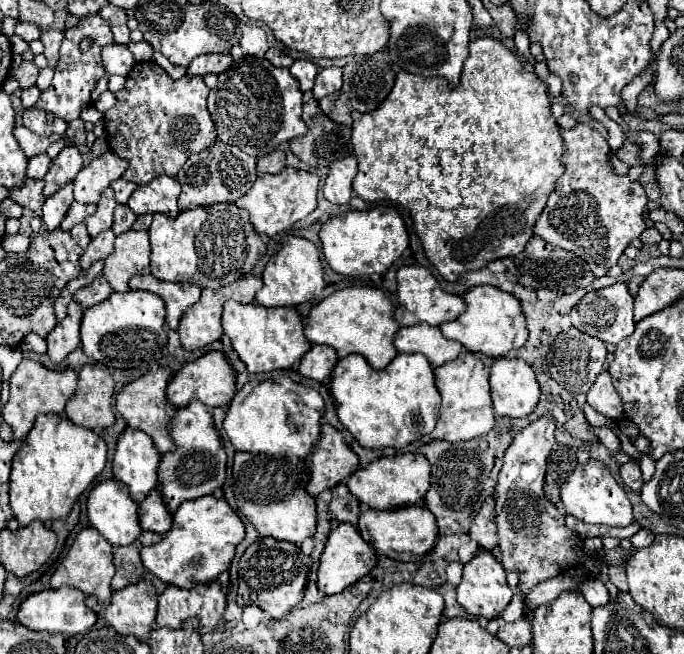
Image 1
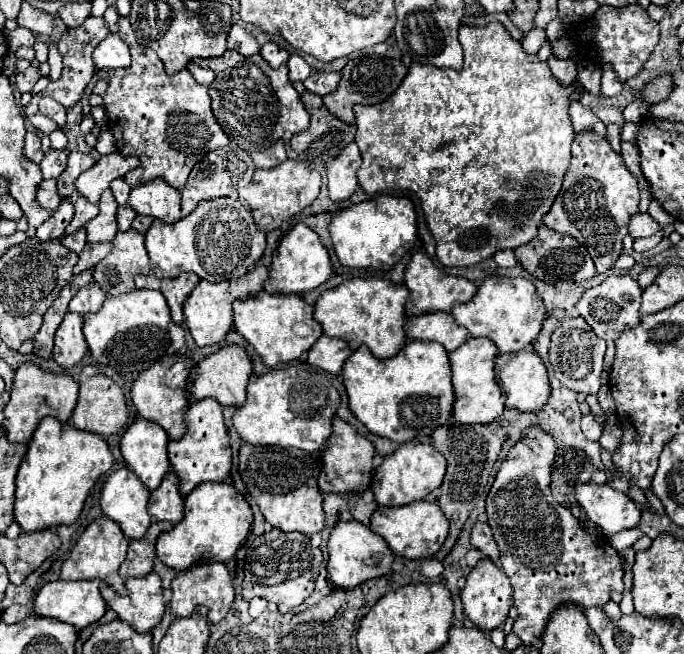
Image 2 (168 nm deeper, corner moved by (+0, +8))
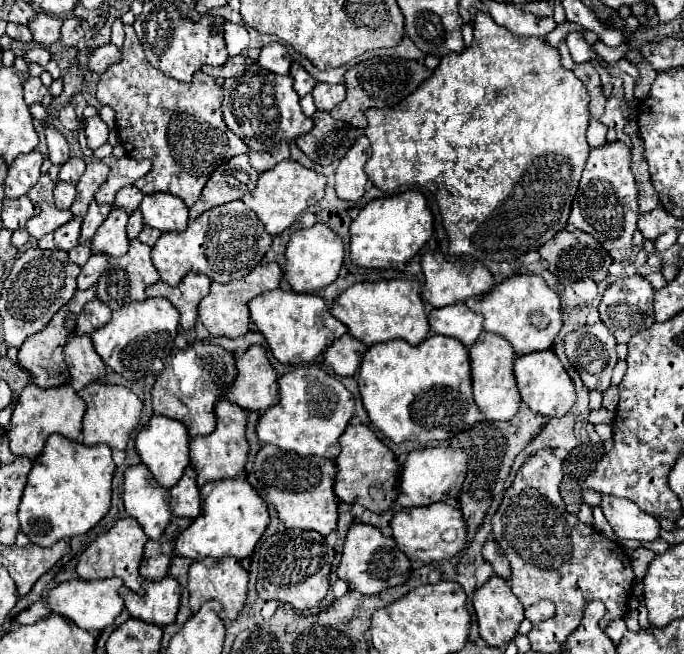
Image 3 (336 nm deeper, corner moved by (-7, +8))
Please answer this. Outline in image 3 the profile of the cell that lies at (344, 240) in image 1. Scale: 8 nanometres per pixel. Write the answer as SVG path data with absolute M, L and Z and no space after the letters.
M404 191L392 197L380 197L364 205L358 213L358 217L350 225L350 259L358 267L368 267L368 269L392 269L398 265L408 263L422 247L424 243L432 237L434 233L434 219L432 211L428 207L426 197L420 191Z

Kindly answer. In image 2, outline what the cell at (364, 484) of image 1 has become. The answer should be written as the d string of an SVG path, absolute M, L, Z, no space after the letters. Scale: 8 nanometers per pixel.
M405 443L393 455L385 457L381 467L373 475L371 489L375 493L375 501L381 507L409 505L413 501L427 499L435 489L439 489L439 485L443 483L445 471L447 471L447 461L433 445Z

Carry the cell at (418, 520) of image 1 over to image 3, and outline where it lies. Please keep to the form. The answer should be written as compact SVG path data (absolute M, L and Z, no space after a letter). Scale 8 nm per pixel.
M442 501L434 505L426 505L426 507L396 511L390 521L390 529L392 529L392 539L406 553L406 557L422 565L450 559L458 551L462 551L466 545L466 523L462 519L460 509Z

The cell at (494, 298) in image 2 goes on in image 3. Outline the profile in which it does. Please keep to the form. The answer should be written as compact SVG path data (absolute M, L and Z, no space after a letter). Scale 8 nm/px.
M540 275L508 277L502 283L496 283L490 293L482 297L470 297L466 305L468 309L484 317L484 331L490 331L508 339L516 355L550 349L556 333L562 327L560 299Z

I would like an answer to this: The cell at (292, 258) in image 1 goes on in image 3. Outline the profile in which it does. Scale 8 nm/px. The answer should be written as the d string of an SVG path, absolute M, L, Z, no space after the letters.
M316 223L310 229L296 231L286 247L286 267L284 267L284 279L288 281L292 291L298 293L314 293L316 289L322 289L336 281L338 271L342 267L344 259L344 245L338 235L332 233L330 227L324 223Z

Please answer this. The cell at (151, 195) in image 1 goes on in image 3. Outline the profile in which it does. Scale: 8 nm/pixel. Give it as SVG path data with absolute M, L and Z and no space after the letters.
M168 193L144 195L140 203L144 223L160 231L184 231L188 223L188 207L180 197Z

